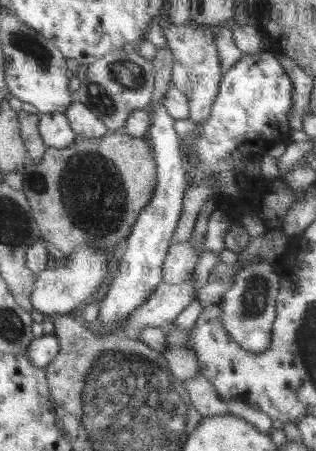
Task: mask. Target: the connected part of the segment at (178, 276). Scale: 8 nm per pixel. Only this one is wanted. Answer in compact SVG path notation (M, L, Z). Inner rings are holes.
M190 239L186 242L171 244L162 265L161 282L180 284L188 280L198 262L199 254L192 249Z

